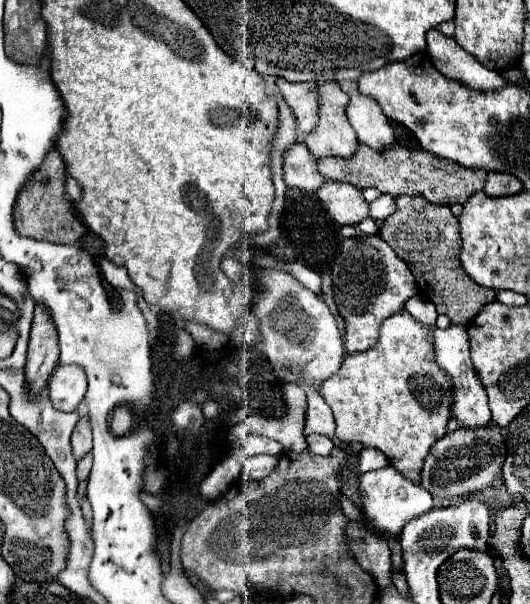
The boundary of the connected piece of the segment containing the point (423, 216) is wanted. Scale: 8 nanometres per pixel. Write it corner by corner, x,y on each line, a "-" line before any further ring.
400,195
396,197
396,213
390,215
388,219
384,219
382,227
380,227
380,235
382,239
396,251
396,255
400,259
404,259
414,277
416,277
416,285
418,285
418,295
426,301
432,301
436,305
436,311
446,315
454,325
468,325
472,323
472,317
476,317
476,311
480,311
484,305
492,303
496,299
496,291
494,289
486,289
482,285
478,285
476,281
472,281
466,273
464,267
460,265
460,227
458,227
458,219
452,215
450,207
446,205
434,205
430,201
426,201
420,195

